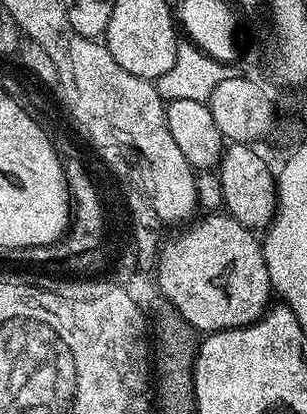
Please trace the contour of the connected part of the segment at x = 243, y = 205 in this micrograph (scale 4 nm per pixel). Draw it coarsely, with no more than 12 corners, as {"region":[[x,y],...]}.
{"region":[[229,143],[216,167],[225,213],[255,232],[278,207],[275,171]]}

